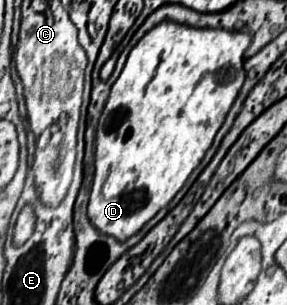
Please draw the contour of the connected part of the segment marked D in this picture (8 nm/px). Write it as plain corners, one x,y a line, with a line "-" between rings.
165,19
131,49
121,75
111,87
95,135
95,179
87,217
101,233
125,241
177,195
211,147
245,81
243,51
249,43
251,35
245,31
201,29

